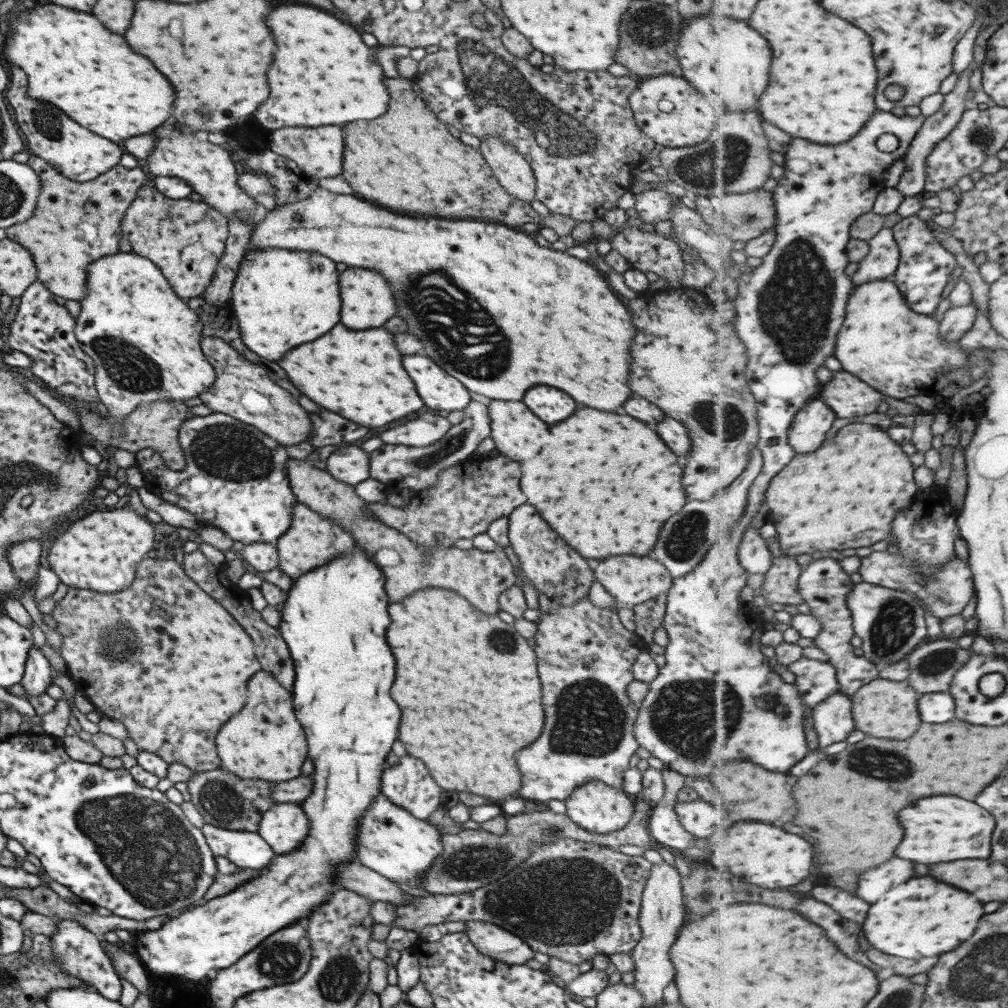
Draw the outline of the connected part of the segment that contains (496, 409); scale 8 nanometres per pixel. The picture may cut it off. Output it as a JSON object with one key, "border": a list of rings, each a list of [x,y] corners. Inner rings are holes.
{"border":[[[492,400],[488,404],[488,414],[490,414],[490,426],[492,426],[492,440],[496,444],[496,449],[500,450],[504,456],[516,460],[516,462],[524,462],[530,460],[532,456],[536,456],[536,452],[540,452],[540,448],[546,444],[548,440],[548,424],[538,420],[528,406],[524,406],[522,402],[504,402],[504,400]]]}

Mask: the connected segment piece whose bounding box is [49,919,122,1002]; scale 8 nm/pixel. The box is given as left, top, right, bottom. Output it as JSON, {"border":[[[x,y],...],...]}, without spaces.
{"border":[[[61,920],[57,924],[57,931],[49,936],[53,948],[53,955],[57,960],[57,966],[66,974],[71,974],[90,986],[90,990],[99,992],[104,998],[112,1001],[120,1001],[122,984],[119,976],[111,963],[111,958],[100,947],[100,937],[86,930],[75,920]]]}

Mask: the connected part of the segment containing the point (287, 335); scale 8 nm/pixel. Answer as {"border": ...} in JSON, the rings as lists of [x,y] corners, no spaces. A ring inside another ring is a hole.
{"border":[[[285,248],[245,253],[228,300],[244,344],[266,360],[280,360],[288,350],[312,342],[340,322],[336,264],[316,252]]]}

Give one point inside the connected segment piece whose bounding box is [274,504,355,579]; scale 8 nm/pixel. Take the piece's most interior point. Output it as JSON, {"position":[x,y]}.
{"position":[312,541]}

